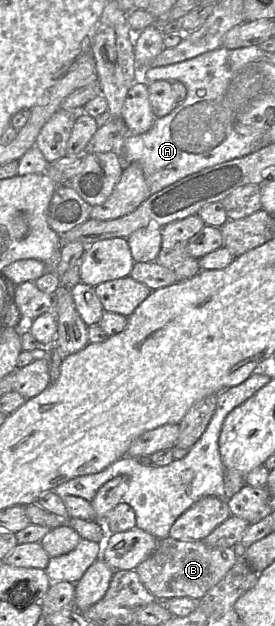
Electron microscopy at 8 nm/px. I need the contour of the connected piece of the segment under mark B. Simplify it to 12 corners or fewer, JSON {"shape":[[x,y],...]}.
{"shape":[[158,540],[134,570],[158,601],[201,599],[232,547]]}

